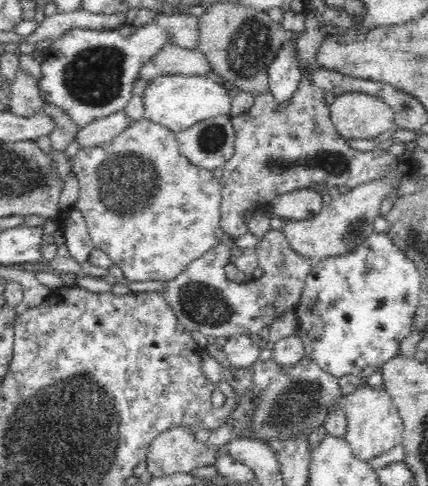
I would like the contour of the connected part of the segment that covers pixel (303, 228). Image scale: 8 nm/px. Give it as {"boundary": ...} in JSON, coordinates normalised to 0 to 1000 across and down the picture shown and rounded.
{"boundary":[[[876,372],[836,383],[822,395],[804,397],[757,420],[748,440],[720,453],[678,453],[664,463],[661,479],[678,514],[696,527],[738,541],[762,531],[790,531],[827,519],[871,484],[874,457],[883,444],[895,405],[907,395],[911,372]]]}

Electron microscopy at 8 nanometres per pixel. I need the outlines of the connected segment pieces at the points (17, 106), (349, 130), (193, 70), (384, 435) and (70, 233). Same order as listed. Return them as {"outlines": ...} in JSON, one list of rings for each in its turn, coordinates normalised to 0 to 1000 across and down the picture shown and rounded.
{"outlines":[[[[47,138],[42,152],[33,156],[26,189],[26,233],[47,239],[79,239],[79,235],[100,233],[105,212],[91,181],[91,165],[84,165],[56,140]]],[[[853,191],[783,198],[773,243],[790,272],[808,284],[883,284],[921,265],[923,233],[890,202]]],[[[393,82],[369,113],[329,142],[322,165],[348,169],[381,154],[474,156],[486,148],[500,148],[495,132],[463,95],[446,103],[418,95],[407,82]]],[[[848,788],[820,811],[804,813],[794,833],[806,844],[813,870],[806,905],[832,942],[848,949],[879,942],[942,909],[944,870],[900,794]]],[[[175,422],[154,436],[159,447],[140,463],[136,461],[150,477],[150,490],[154,490],[150,519],[164,523],[192,543],[192,539],[206,537],[213,519],[222,512],[220,496],[206,477],[194,444],[185,440],[185,432],[175,428]]]]}

